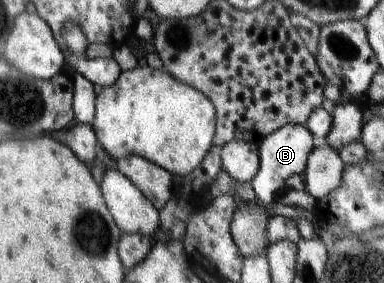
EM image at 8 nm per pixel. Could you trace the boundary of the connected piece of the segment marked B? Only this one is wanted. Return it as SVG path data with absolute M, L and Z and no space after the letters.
M284 124L260 142L258 145L259 172L255 174L255 178L250 183L258 202L263 208L268 208L272 203L277 203L277 196L281 196L287 189L287 179L290 176L303 178L309 154L311 154L315 143L317 141L310 130L306 126L296 124Z

